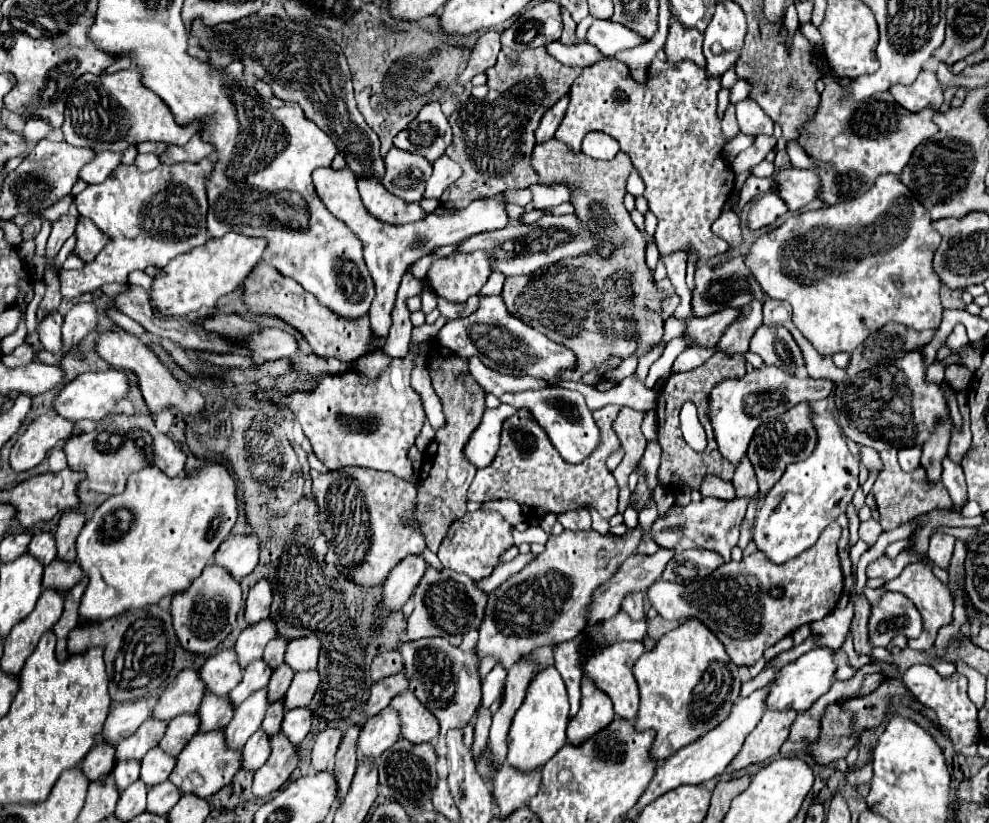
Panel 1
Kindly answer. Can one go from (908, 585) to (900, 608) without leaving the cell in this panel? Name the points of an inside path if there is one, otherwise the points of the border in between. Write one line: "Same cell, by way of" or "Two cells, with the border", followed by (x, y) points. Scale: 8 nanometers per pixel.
Two cells, with the border (885, 593), (898, 592), (902, 593), (902, 595), (905, 595), (905, 598), (910, 599), (910, 601), (915, 605), (915, 610), (919, 611), (919, 616)

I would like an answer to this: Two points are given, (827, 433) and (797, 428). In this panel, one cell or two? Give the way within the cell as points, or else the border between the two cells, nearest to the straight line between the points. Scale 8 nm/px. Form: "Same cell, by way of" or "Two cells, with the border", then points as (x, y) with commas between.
Two cells, with the border (767, 492), (770, 492), (770, 489), (782, 478), (786, 467), (805, 461), (816, 448), (818, 436), (810, 419), (811, 409)

